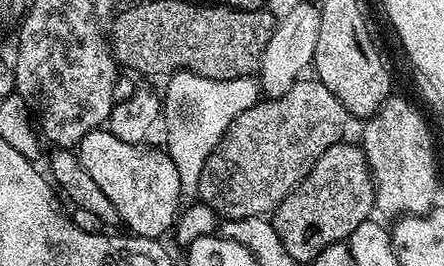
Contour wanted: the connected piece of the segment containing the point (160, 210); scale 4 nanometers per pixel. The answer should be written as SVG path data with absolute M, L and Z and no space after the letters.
M108 129L88 133L76 146L78 160L84 165L88 177L100 185L104 197L116 205L116 213L133 234L145 239L163 238L166 230L175 226L180 215L178 198L184 195L180 173L165 150L146 143L120 141Z

